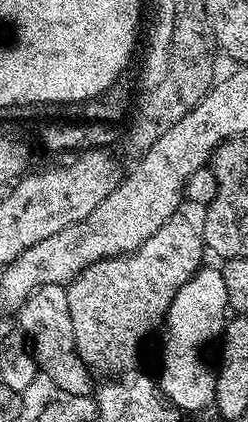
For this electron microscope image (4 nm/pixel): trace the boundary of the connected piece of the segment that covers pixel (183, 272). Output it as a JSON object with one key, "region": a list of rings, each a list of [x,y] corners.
{"region":[[[177,215],[162,223],[132,253],[108,257],[78,274],[67,286],[70,323],[74,323],[76,351],[88,368],[108,373],[104,375],[123,375],[135,370],[144,340],[161,328],[182,283],[205,264],[204,253],[206,246],[197,222],[195,225]]]}

